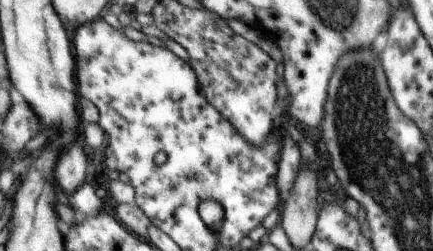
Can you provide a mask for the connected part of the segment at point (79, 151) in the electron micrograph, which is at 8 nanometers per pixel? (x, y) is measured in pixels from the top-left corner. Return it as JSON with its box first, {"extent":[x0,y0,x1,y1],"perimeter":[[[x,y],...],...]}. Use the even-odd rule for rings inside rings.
{"extent":[57,143,89,195],"perimeter":[[[79,143],[69,145],[69,149],[61,155],[59,169],[57,169],[59,185],[69,195],[73,195],[75,191],[79,191],[85,185],[85,181],[87,181],[87,167],[89,167],[89,157],[87,157],[85,149]]]}

